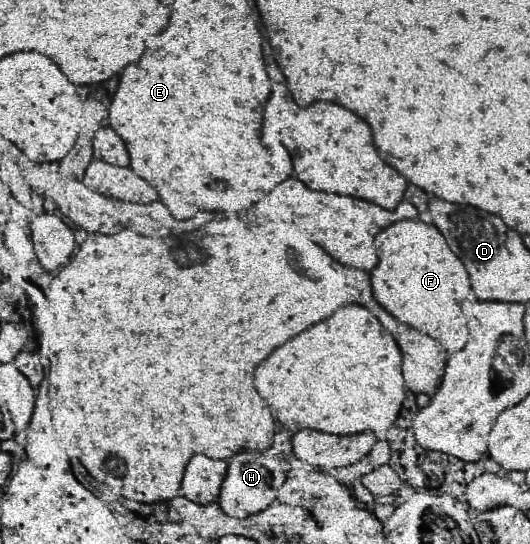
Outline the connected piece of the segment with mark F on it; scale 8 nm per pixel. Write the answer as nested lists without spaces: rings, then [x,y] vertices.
[[[424,218],[402,220],[380,230],[374,246],[380,258],[370,274],[374,298],[400,322],[434,338],[448,354],[462,350],[468,340],[468,328],[460,302],[472,292],[472,286],[468,272],[450,252],[440,230]]]

